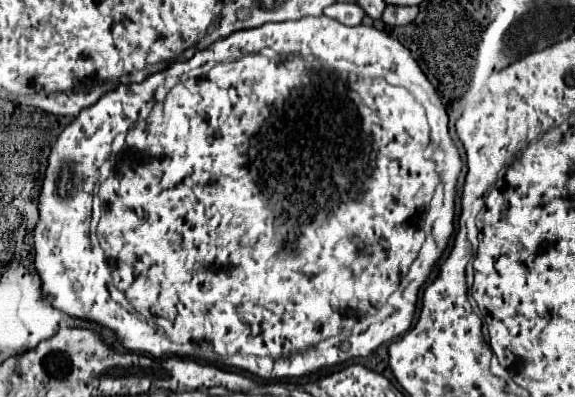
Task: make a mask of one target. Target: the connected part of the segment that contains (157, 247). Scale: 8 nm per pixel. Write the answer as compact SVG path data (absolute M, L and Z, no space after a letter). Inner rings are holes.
M308 16L308 18L294 20L294 22L262 24L260 28L238 30L238 32L230 34L228 38L220 38L208 50L196 52L196 56L192 60L176 62L166 72L152 74L142 84L130 84L130 86L120 84L114 92L104 94L94 106L82 110L78 114L78 118L74 118L74 122L70 122L64 128L64 132L58 136L56 144L52 146L52 154L48 158L46 178L44 178L42 192L40 192L40 222L34 230L34 250L36 250L34 264L36 264L40 278L42 278L42 290L46 294L54 296L54 300L52 300L54 308L58 308L70 316L96 320L98 324L114 330L116 336L120 338L120 342L124 342L124 346L134 350L134 352L146 352L146 354L152 354L156 358L175 355L181 357L196 356L196 358L200 356L202 360L208 358L210 362L214 362L214 358L216 358L214 354L218 354L218 356L224 356L224 354L272 356L274 362L270 362L268 366L260 366L258 358L244 358L244 356L240 356L240 360L246 360L248 364L244 364L244 366L234 364L234 366L244 368L244 370L248 366L248 372L252 372L260 378L266 378L266 374L268 374L266 380L270 380L270 378L300 378L300 376L318 372L320 368L328 368L328 366L336 366L336 364L342 364L346 360L352 360L352 358L368 356L382 342L392 340L410 328L410 322L412 322L412 316L416 310L418 290L426 282L434 262L444 252L446 242L454 230L454 226L452 226L454 192L456 192L460 168L462 168L460 154L458 154L452 138L448 136L446 108L442 106L440 96L434 90L434 86L428 82L424 72L418 68L416 60L410 56L410 52L398 40L390 38L388 34L376 30L373 26L364 24L344 26L328 16L318 16L318 18ZM190 70L194 70L194 78L178 84L172 90L172 94L168 94L174 98L166 98L170 102L164 102L162 118L156 124L148 120L148 122L140 122L138 126L135 126L142 104L155 102L155 92L158 90L158 86L162 86L164 78L170 74L180 76L180 74L190 72ZM120 132L128 132L126 150L120 152L120 156L112 168L112 174L108 176L106 182L100 184L100 190L94 189L99 185L100 166L108 160L110 150L112 150L112 140Z

